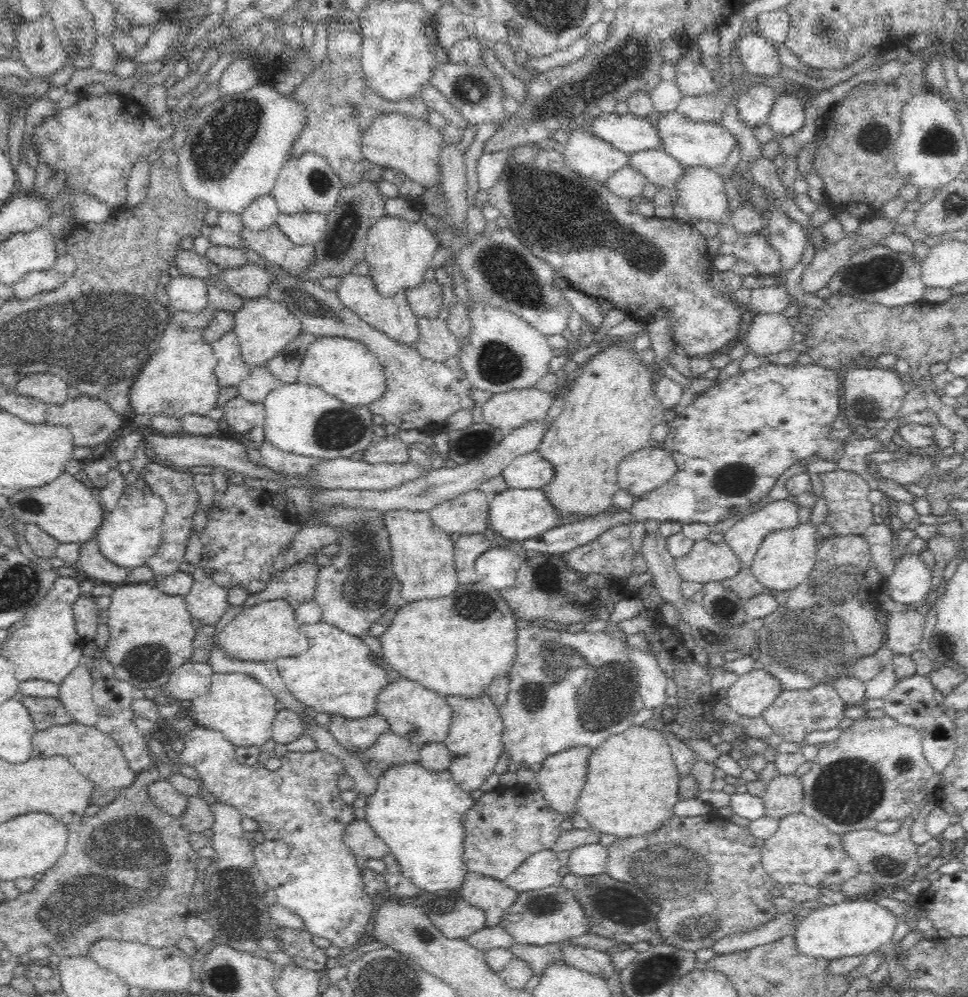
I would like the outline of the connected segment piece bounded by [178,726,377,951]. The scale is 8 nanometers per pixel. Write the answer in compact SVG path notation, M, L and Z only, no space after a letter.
M195 726L192 730L188 730L182 737L185 746L183 752L178 756L178 760L186 765L190 765L190 767L198 771L200 779L202 779L202 785L204 785L208 793L215 797L216 801L220 800L225 804L230 804L238 808L243 818L250 818L258 823L258 830L264 835L264 842L258 843L253 848L254 865L263 876L266 885L276 893L276 904L284 906L286 909L294 912L294 914L297 914L302 919L305 929L310 934L320 936L320 938L326 938L326 940L330 940L332 945L342 948L345 951L355 948L360 943L360 939L363 938L363 934L366 932L366 926L373 920L372 916L375 916L377 902L373 901L365 892L361 869L354 859L354 854L352 854L352 851L350 851L350 848L348 848L348 845L345 843L346 828L356 820L356 812L354 812L352 805L349 806L344 803L341 799L341 792L337 788L338 777L344 773L342 762L332 754L325 754L325 752L320 750L314 752L288 751L287 754L281 758L282 763L280 769L276 770L276 772L270 772L266 770L260 762L254 764L254 766L243 766L239 764L236 759L236 748L218 731Z

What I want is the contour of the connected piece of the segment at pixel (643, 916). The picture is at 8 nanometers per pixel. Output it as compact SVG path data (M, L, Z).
M608 872L589 877L578 877L567 873L560 878L559 884L571 891L574 899L586 913L590 933L616 941L619 948L642 940L659 941L657 914L662 908L650 901L645 892L640 892L640 888L627 882L614 880L608 876Z

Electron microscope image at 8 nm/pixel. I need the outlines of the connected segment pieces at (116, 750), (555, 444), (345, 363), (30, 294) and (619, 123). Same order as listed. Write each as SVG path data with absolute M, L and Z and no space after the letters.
M68 722L62 726L51 726L46 730L38 731L32 741L32 759L54 756L66 757L78 771L83 773L86 780L94 784L94 794L90 801L92 805L100 807L114 802L122 790L134 784L134 780L139 775L128 767L128 761L118 743L96 726Z
M608 340L604 350L582 366L574 385L565 396L564 410L545 432L537 451L554 467L552 482L542 487L548 502L561 516L595 516L613 506L612 496L619 489L617 468L620 461L641 448L650 447L656 425L664 421L665 409L656 398L653 380L654 366L641 363L640 352L633 350L628 340Z
M324 336L310 344L300 365L297 381L320 387L347 406L369 408L385 393L387 380L378 359L364 344L353 339Z
M54 267L44 271L32 271L26 278L22 278L22 282L16 282L12 286L11 295L17 300L28 300L60 288L66 280Z
M630 112L625 115L602 113L590 119L583 129L609 142L625 155L663 148L662 136L658 134L652 121Z

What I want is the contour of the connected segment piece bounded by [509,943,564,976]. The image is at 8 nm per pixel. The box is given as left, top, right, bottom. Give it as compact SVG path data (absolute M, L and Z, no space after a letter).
M512 943L509 951L519 959L528 963L534 975L540 976L550 963L564 961L561 950L557 944L545 944L532 946L526 944Z

